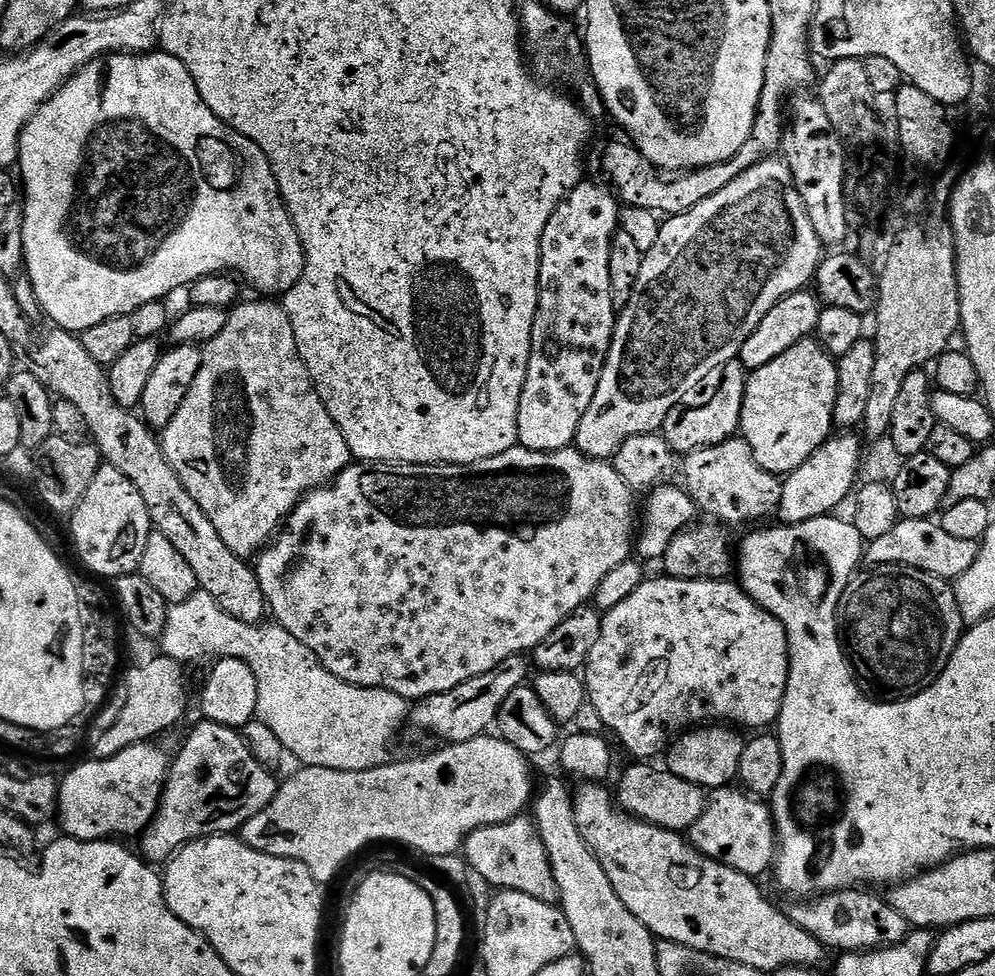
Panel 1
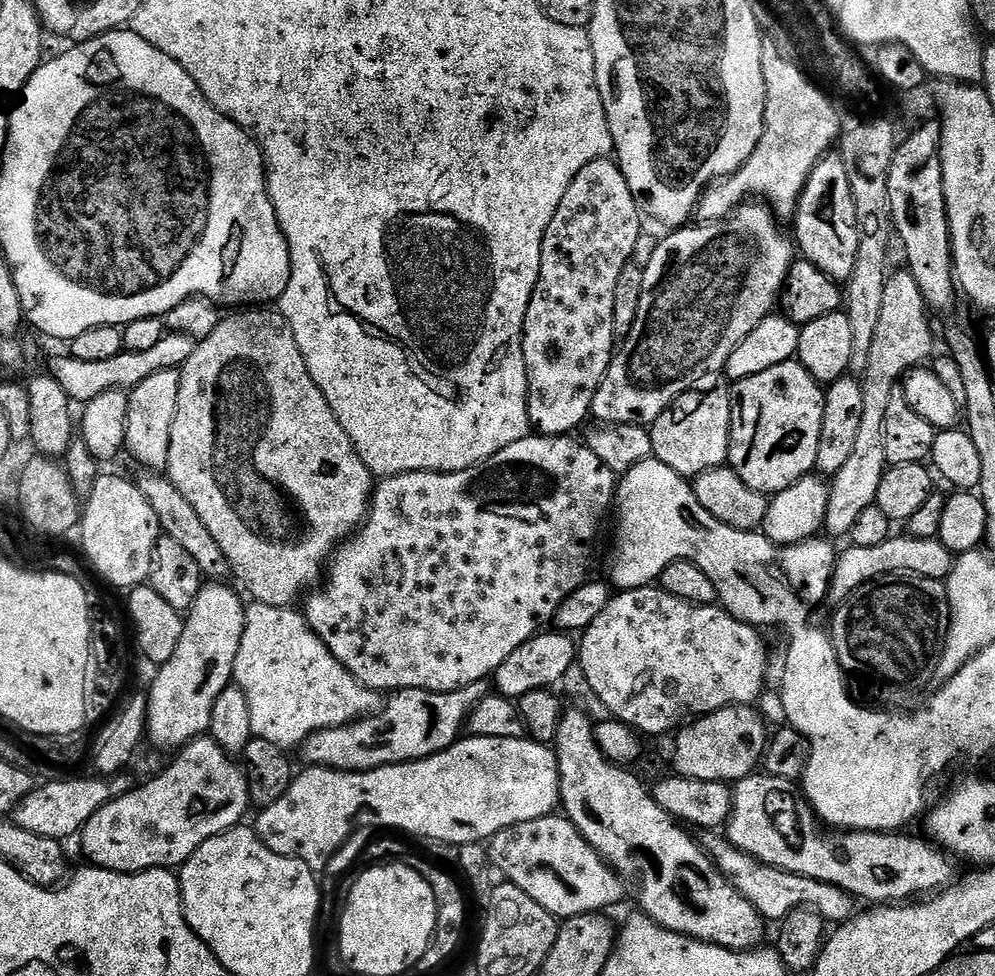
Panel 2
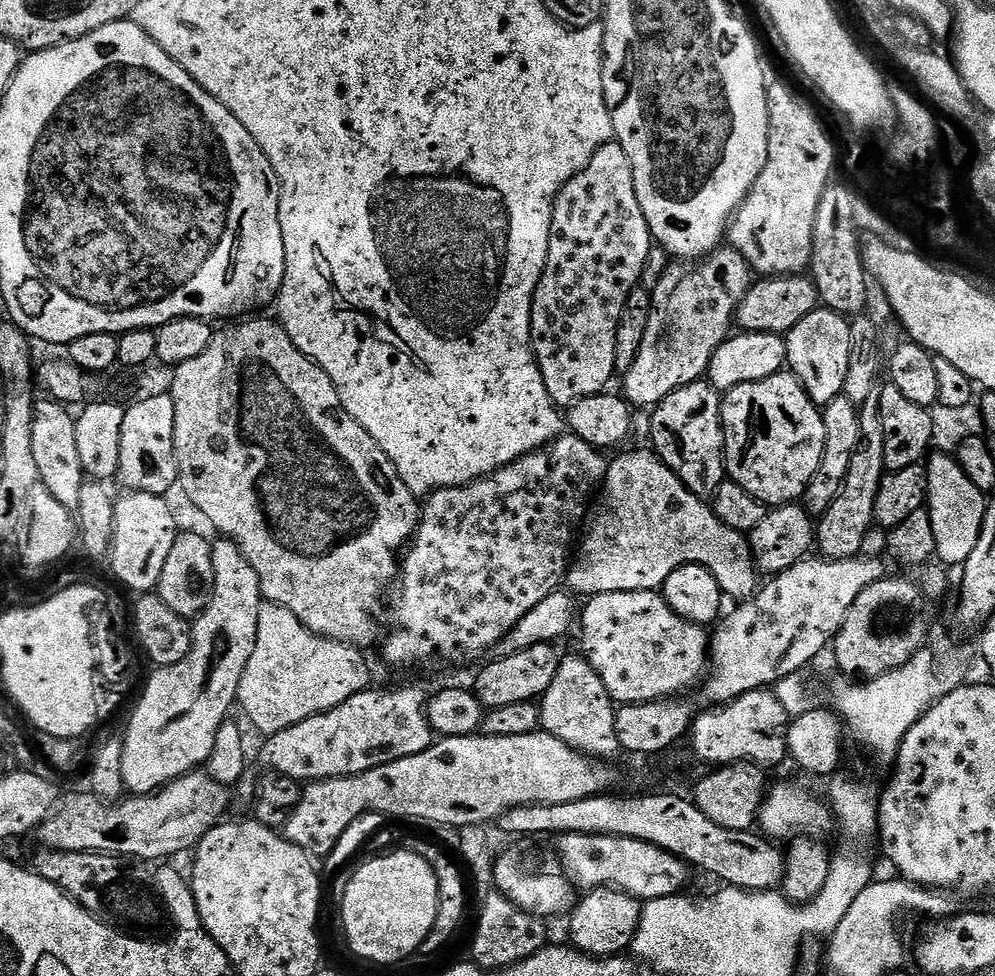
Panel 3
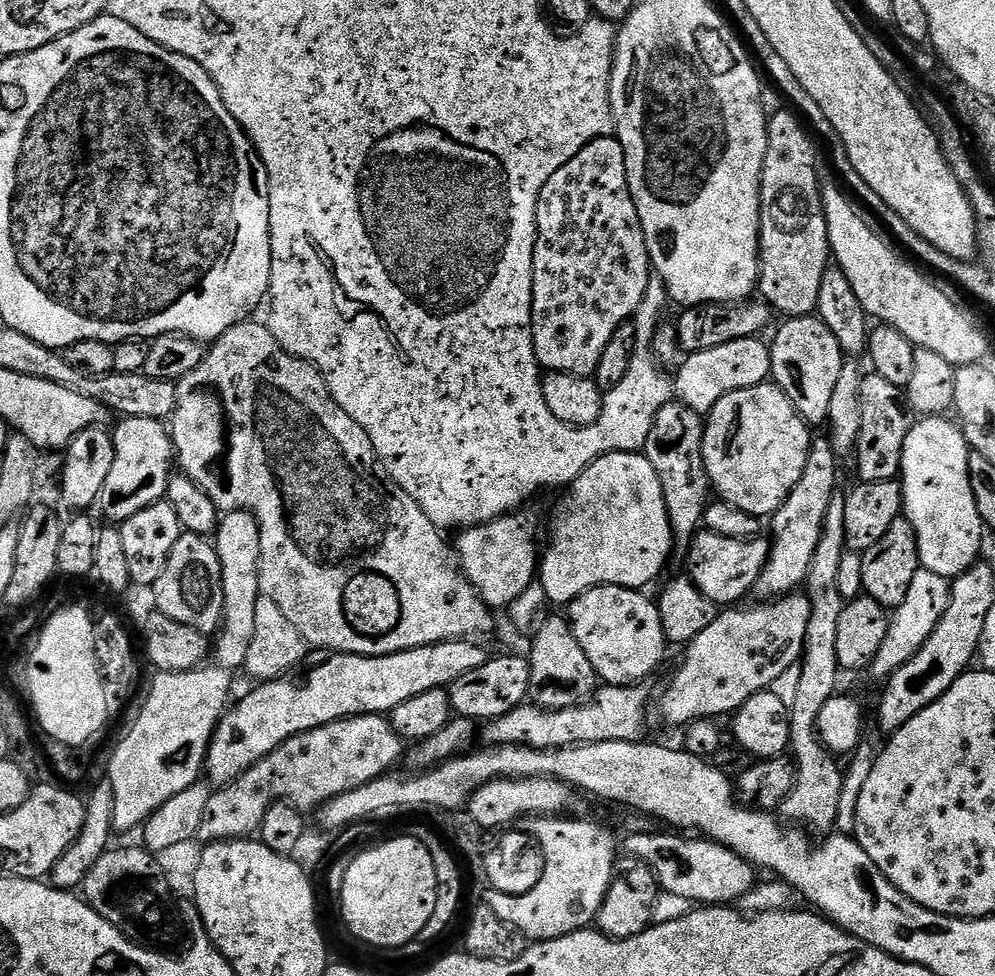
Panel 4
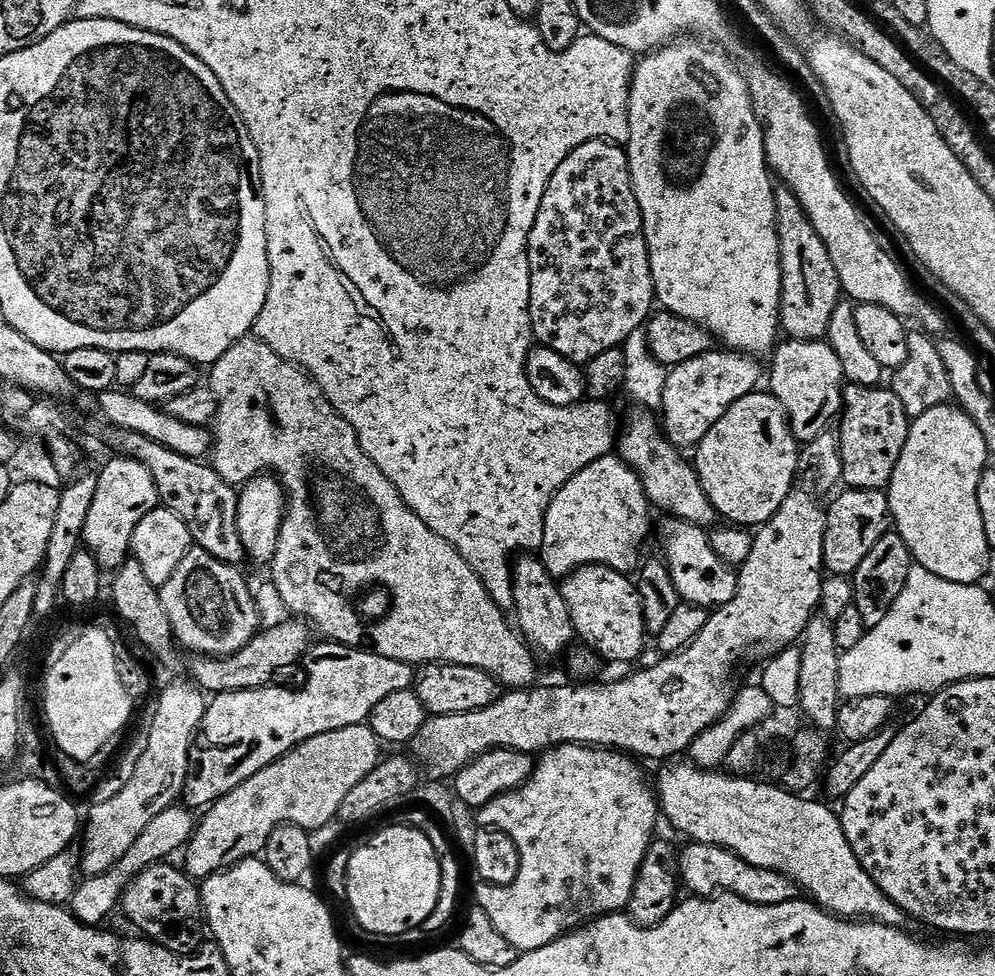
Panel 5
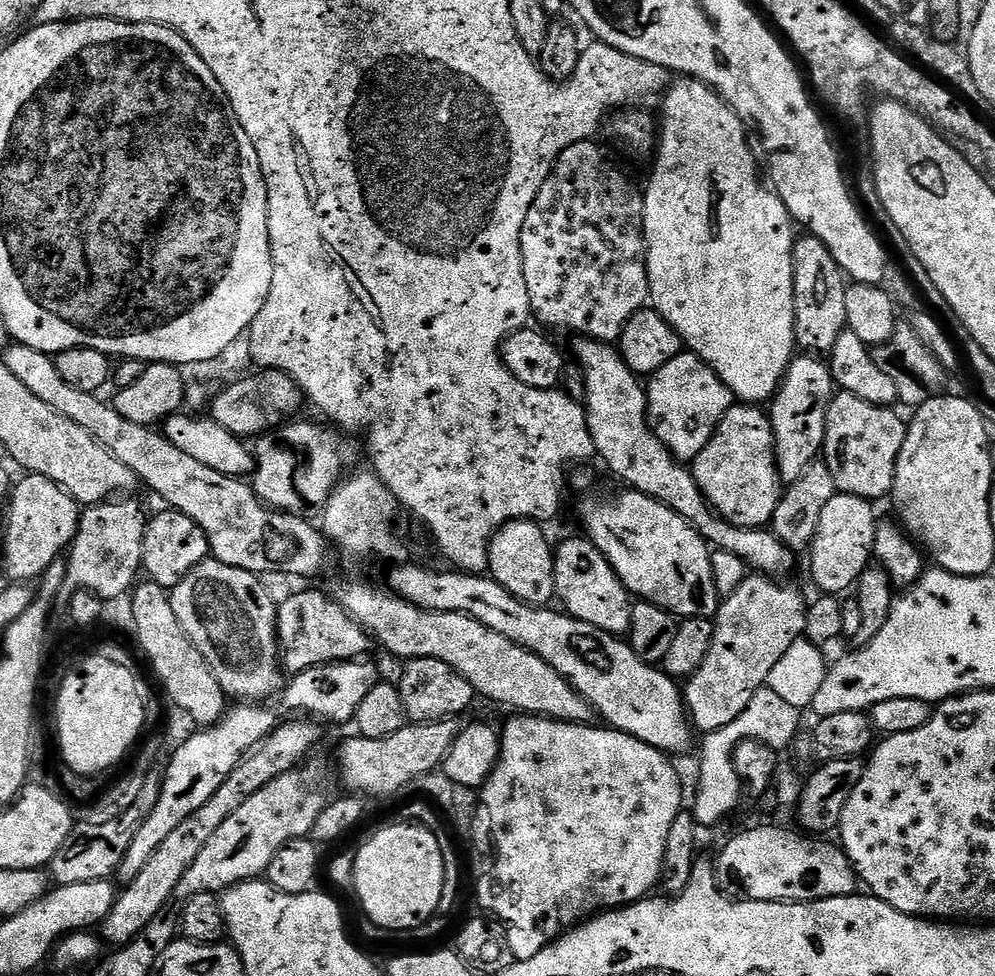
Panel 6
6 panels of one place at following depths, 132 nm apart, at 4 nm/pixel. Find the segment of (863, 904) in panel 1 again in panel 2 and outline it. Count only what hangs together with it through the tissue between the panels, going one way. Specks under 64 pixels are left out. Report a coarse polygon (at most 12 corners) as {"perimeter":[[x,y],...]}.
{"perimeter":[[712,830],[702,847],[760,911],[798,908],[832,926],[857,915],[846,890],[770,866]]}

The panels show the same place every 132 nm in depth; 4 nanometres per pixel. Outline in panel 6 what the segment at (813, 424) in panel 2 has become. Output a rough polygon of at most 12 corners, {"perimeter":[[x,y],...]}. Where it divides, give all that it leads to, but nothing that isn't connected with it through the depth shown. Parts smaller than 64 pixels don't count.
{"perimeter":[[733,403],[690,471],[716,515],[771,525],[769,413]]}

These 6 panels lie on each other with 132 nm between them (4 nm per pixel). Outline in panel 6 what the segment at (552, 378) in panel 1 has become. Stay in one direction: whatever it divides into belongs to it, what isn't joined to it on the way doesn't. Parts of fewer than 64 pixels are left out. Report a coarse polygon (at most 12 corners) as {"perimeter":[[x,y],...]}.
{"perimeter":[[592,140],[522,222],[531,315],[615,345],[649,303],[644,194]]}

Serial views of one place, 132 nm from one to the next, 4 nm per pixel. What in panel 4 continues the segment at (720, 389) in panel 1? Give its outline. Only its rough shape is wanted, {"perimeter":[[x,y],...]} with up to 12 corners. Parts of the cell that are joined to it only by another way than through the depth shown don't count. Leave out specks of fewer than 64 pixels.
{"perimeter":[[685,404],[658,410],[642,455],[654,466],[689,555],[710,503],[705,421]]}

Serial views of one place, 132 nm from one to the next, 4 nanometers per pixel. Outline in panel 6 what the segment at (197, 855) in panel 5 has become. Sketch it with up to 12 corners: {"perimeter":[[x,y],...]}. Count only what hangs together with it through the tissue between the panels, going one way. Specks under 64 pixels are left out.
{"perimeter":[[305,763],[246,798],[182,874],[175,899],[263,877],[311,837],[324,772]]}

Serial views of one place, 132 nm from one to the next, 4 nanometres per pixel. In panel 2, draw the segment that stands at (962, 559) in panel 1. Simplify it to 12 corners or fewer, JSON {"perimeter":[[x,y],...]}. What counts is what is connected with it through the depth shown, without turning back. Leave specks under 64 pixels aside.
{"perimeter":[[894,534],[836,557],[827,599],[893,574],[947,581],[938,538]]}

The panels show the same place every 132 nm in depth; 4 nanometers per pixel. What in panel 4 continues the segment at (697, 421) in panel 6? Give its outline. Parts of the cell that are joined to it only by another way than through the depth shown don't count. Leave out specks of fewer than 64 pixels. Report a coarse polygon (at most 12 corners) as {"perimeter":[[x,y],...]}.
{"perimeter":[[751,336],[690,352],[674,396],[707,414],[726,394],[765,383],[772,353]]}

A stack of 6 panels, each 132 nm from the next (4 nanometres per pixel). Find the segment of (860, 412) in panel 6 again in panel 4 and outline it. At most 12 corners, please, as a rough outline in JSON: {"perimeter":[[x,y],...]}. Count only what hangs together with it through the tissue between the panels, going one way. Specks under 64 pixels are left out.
{"perimeter":[[864,376],[854,453],[863,483],[899,477],[914,416],[905,389]]}

